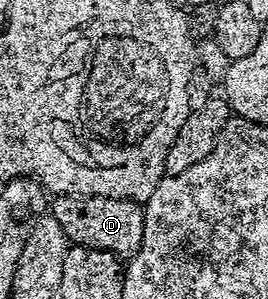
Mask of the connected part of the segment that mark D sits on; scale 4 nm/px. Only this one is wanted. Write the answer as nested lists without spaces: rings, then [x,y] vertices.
[[[87,196],[81,202],[58,202],[52,215],[64,226],[71,245],[111,252],[119,258],[133,258],[146,243],[146,210],[139,201],[117,200],[111,196]]]

